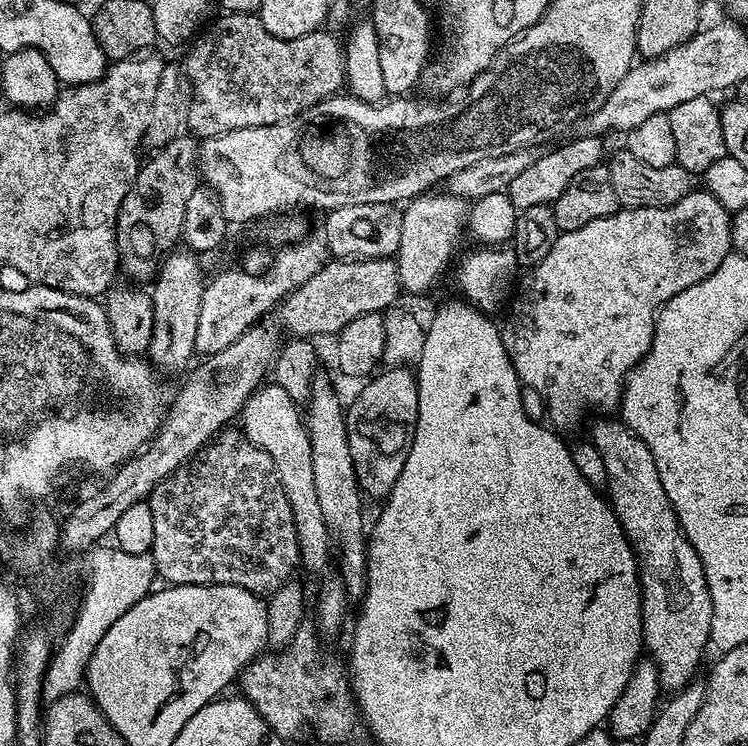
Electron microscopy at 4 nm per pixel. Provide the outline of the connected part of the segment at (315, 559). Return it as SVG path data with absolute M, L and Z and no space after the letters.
M268 382L257 388L244 403L244 410L238 420L244 423L242 431L248 440L254 442L254 446L266 450L274 462L280 485L290 502L302 568L308 572L323 573L323 568L328 564L328 551L331 553L334 545L322 518L322 506L318 506L318 494L314 490L314 466L306 420L301 409L299 412L296 408L299 408L297 401L292 400L290 394L282 390L282 386Z

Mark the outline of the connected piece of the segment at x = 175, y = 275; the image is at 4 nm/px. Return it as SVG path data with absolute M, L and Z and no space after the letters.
M174 250L165 257L153 281L154 288L151 287L150 295L154 306L154 330L147 355L149 361L162 370L180 370L195 355L198 313L202 311L202 294L206 283L199 260L190 250Z

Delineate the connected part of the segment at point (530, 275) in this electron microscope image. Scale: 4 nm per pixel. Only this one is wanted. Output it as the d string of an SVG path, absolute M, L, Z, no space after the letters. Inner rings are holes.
M693 190L686 193L678 202L661 208L621 207L614 214L610 214L606 218L598 218L578 230L561 232L556 237L554 246L550 246L550 254L546 254L546 258L542 258L542 262L538 262L523 273L524 281L522 281L522 276L510 304L512 313L509 314L508 321L503 321L500 330L500 337L506 346L506 354L512 360L521 385L525 389L533 388L542 399L548 400L548 408L556 416L572 416L575 412L582 411L587 404L615 409L623 397L624 382L627 380L629 372L650 350L656 329L656 314L660 307L670 298L674 298L674 294L710 278L710 274L714 274L714 270L718 270L718 266L722 266L722 262L732 251L732 216L722 206L722 202L718 202L718 198L714 198L714 194L710 194L706 190Z

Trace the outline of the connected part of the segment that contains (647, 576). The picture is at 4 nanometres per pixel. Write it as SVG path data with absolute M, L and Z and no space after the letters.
M616 420L598 421L592 428L590 442L598 450L598 454L602 454L606 492L610 497L612 511L616 513L616 521L622 526L624 537L636 556L644 619L644 648L652 651L649 652L650 659L656 663L660 671L661 689L679 690L693 683L695 676L692 675L695 674L704 651L709 651L710 648L710 590L702 558L698 558L698 550L694 550L694 546L686 538L680 519L672 509L670 498L666 498L666 490L662 490L662 478L658 478L654 454L650 454L646 442L642 442L642 438L638 438L638 434L634 434L627 424Z

